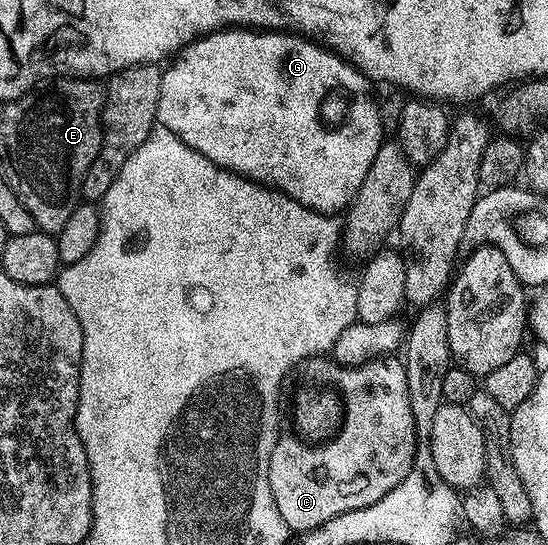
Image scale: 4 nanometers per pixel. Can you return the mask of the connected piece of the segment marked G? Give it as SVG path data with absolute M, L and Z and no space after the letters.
M258 29L212 31L211 34L194 39L191 44L184 47L162 68L162 72L157 112L158 126L169 129L178 139L185 141L185 145L209 157L209 161L224 167L226 171L241 175L245 179L252 179L254 183L261 183L272 191L279 191L293 201L322 215L335 217L346 212L351 206L357 189L361 189L361 181L365 181L365 173L369 173L369 165L373 157L377 157L377 149L385 141L385 132L379 116L379 104L369 86L367 76L359 68L351 66L346 59L340 59L334 51L328 51L326 47L302 35Z

